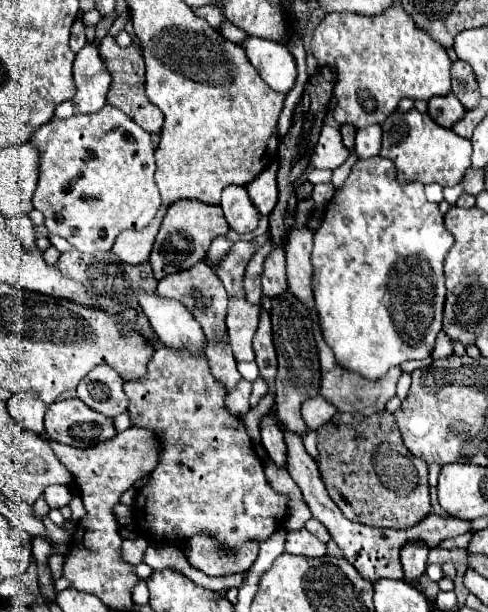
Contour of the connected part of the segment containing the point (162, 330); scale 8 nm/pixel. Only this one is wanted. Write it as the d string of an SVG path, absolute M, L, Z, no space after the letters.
M139 292L137 302L147 316L157 338L169 348L189 348L203 354L205 334L195 322L193 314L177 300L159 298L155 292Z

